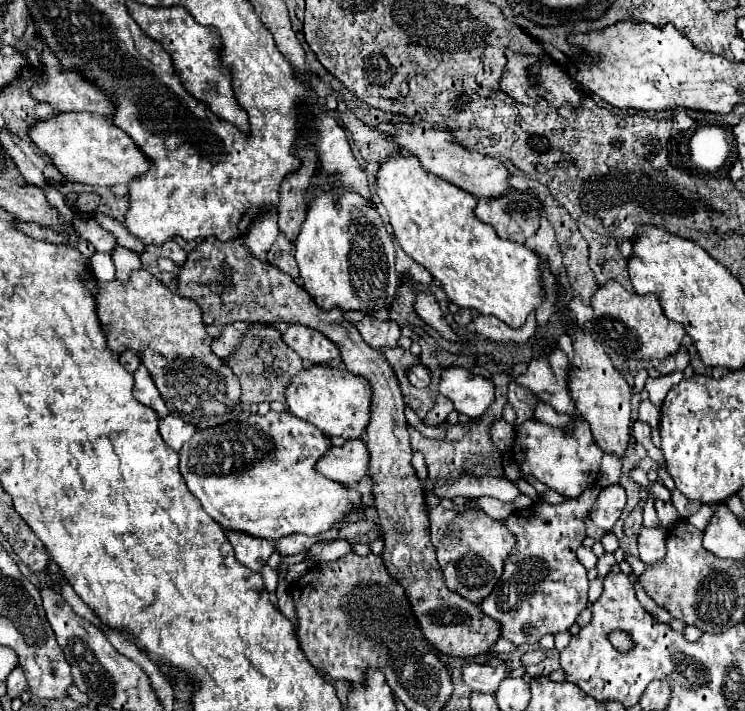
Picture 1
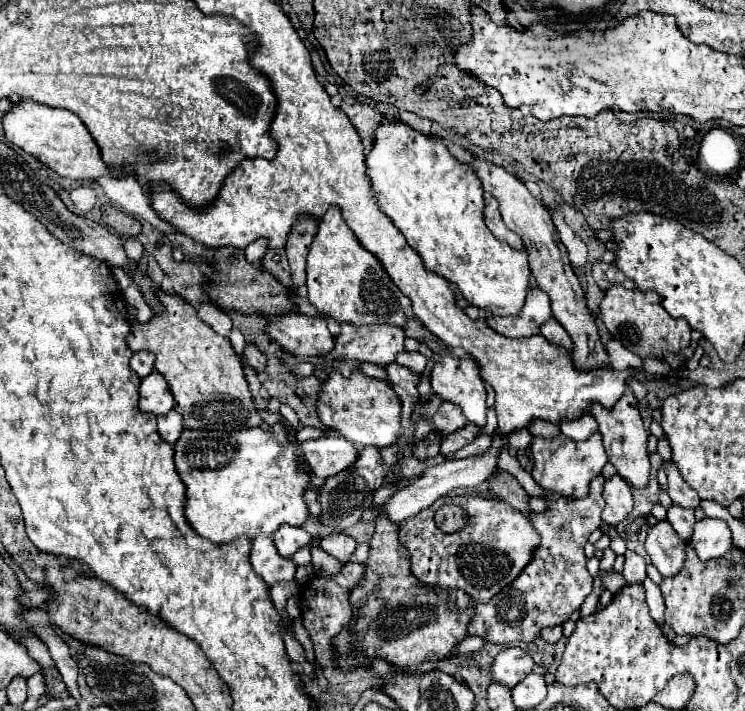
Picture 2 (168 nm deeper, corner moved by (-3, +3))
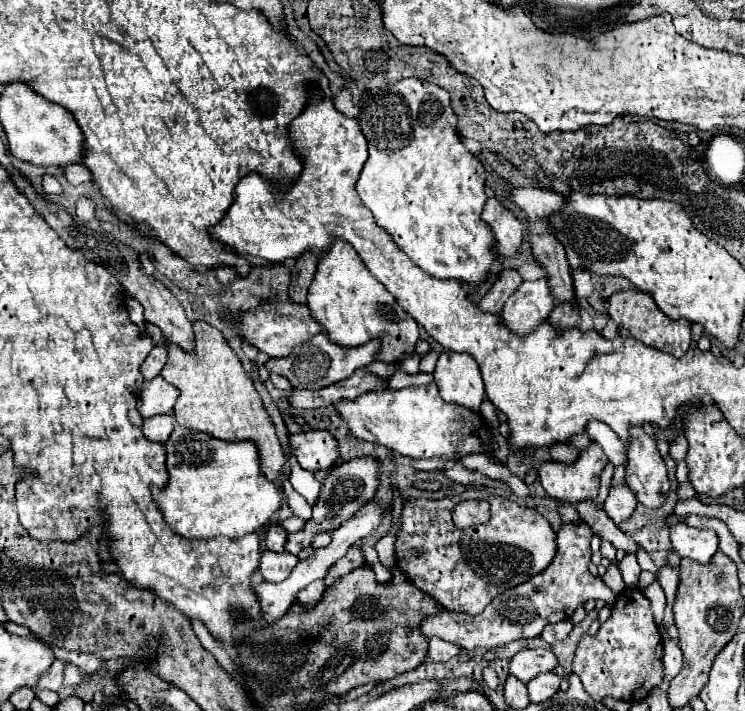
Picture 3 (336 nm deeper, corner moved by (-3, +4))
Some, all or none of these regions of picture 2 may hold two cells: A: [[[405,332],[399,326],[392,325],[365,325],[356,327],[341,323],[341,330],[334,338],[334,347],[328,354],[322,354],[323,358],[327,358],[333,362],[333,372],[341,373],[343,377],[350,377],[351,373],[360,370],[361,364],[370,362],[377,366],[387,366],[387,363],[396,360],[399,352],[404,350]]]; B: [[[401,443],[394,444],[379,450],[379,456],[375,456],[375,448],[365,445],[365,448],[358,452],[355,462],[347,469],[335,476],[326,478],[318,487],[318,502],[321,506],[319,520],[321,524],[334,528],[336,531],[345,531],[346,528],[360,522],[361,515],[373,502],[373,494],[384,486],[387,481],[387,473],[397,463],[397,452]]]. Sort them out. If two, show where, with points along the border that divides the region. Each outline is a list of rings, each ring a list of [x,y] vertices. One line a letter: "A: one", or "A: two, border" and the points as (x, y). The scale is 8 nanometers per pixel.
A: one
B: one

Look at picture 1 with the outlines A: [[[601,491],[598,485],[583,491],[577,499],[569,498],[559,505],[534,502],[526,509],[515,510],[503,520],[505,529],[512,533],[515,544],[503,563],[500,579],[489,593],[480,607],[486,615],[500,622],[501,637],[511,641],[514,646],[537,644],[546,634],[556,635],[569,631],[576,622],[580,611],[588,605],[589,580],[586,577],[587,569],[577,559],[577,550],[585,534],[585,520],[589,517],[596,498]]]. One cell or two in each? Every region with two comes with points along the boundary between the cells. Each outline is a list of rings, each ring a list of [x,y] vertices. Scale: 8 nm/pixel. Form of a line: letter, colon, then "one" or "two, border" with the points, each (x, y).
A: one

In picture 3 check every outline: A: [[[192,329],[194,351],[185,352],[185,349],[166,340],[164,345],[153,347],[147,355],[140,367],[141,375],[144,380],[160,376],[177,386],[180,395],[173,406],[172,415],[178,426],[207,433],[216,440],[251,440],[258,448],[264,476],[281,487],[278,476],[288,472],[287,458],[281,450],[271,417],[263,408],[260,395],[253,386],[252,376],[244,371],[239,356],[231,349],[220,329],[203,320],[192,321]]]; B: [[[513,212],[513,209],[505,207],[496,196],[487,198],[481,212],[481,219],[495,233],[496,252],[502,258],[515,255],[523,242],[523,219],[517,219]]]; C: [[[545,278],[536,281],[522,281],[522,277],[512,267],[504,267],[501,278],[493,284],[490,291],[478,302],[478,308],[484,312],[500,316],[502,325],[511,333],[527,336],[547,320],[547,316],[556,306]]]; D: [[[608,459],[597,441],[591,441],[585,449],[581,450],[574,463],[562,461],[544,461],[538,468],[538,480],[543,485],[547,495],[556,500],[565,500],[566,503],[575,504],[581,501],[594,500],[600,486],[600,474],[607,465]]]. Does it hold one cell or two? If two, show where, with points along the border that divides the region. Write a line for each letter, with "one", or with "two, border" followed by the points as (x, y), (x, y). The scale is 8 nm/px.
A: two, border (164, 345), (166, 361), (159, 371), (160, 375)
B: one
C: two, border (522, 281), (506, 299), (499, 313), (500, 315)
D: one

